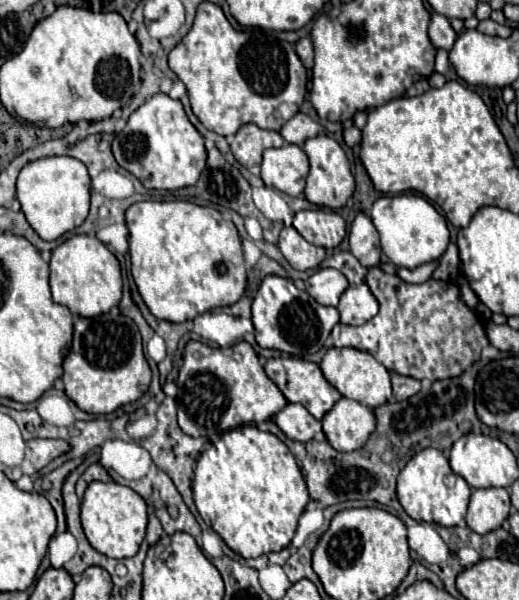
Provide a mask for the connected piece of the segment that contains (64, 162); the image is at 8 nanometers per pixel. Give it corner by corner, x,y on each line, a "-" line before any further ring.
69,155
43,157
27,163
17,177
17,199
27,223
43,241
55,241
63,233
79,227
89,213
89,173
87,167

